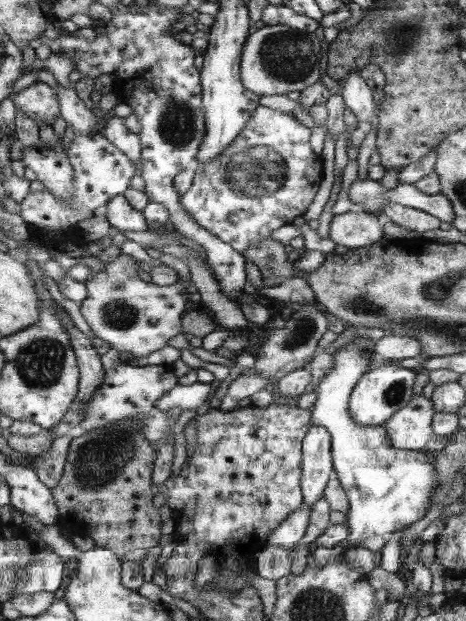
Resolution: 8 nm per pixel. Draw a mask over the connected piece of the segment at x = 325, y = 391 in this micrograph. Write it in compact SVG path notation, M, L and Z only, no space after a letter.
M355 338L333 354L336 363L324 379L314 386L317 399L311 407L313 424L324 426L330 434L332 466L337 473L339 482L346 492L349 508L346 512L346 525L350 529L347 544L353 548L361 546L365 538L371 536L389 536L393 532L403 531L408 525L421 520L431 506L430 496L438 483L438 470L435 469L435 458L425 448L421 450L405 450L390 444L386 429L381 426L363 426L354 420L349 409L351 391L357 386L359 379L371 363L370 352L373 351L371 339Z

